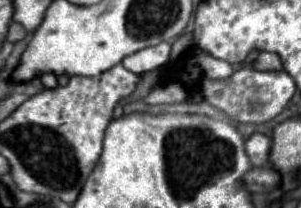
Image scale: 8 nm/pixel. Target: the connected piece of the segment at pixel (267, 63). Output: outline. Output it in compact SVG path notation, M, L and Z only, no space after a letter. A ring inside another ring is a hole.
M260 53L254 61L254 69L258 71L282 71L282 61L276 53Z

